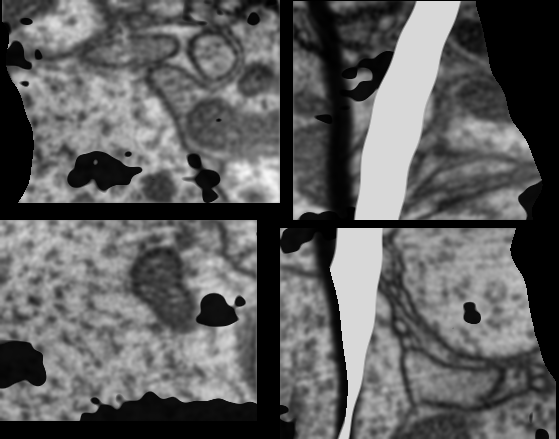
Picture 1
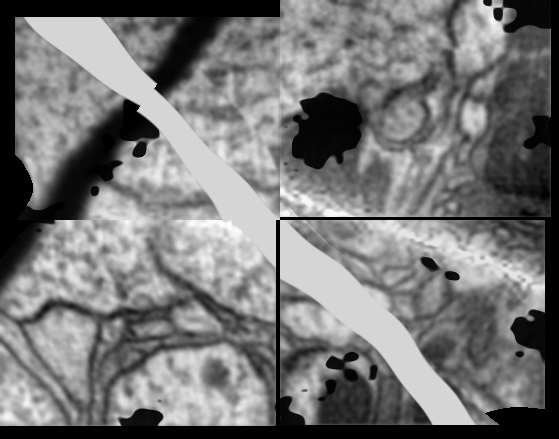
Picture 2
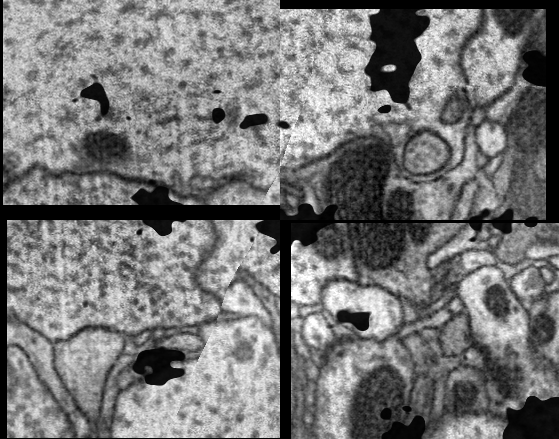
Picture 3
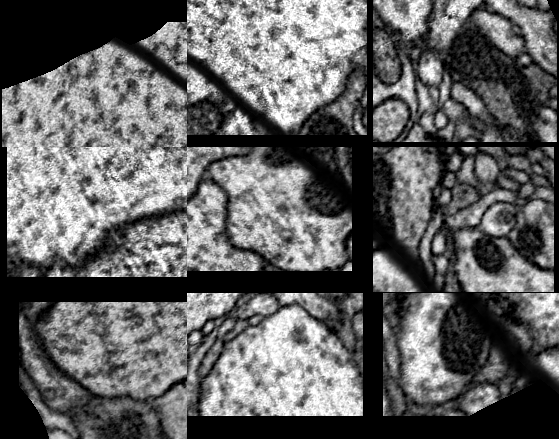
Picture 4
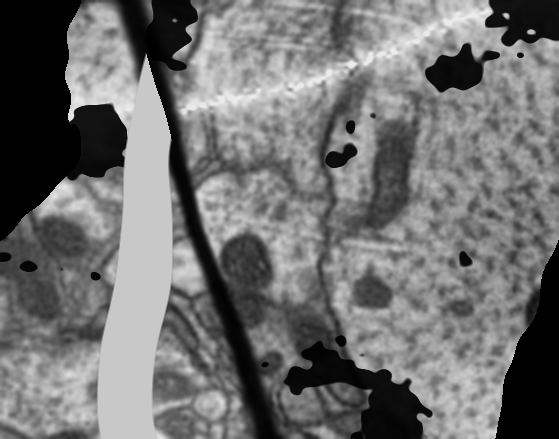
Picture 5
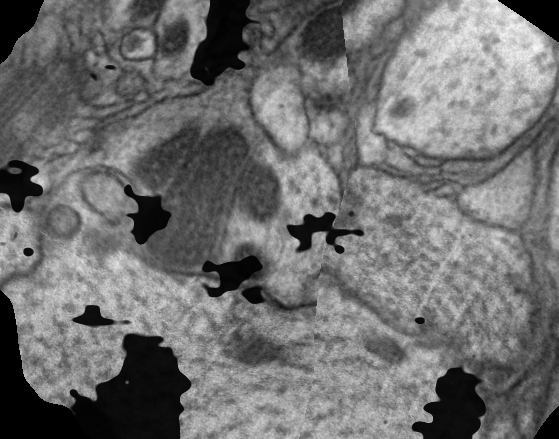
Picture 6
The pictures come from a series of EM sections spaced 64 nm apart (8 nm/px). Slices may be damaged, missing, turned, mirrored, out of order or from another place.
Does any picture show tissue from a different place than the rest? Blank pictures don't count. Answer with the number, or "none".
none

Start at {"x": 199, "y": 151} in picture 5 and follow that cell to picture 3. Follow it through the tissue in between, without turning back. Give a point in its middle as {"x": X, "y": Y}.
{"x": 186, "y": 342}

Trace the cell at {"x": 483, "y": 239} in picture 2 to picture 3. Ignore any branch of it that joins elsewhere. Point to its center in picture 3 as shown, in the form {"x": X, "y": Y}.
{"x": 528, "y": 285}

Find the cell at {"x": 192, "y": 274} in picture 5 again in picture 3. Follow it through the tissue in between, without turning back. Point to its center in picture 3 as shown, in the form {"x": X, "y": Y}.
{"x": 375, "y": 314}

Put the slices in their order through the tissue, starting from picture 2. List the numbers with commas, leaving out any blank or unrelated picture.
2, 3, 6, 4, 1, 5

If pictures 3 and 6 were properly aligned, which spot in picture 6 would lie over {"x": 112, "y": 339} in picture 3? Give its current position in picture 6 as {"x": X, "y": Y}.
{"x": 465, "y": 205}

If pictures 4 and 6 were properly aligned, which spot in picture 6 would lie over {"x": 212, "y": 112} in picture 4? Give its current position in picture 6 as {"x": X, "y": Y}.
{"x": 242, "y": 347}

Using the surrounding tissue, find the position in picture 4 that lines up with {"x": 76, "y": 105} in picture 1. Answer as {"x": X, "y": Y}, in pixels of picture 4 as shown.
{"x": 319, "y": 7}

